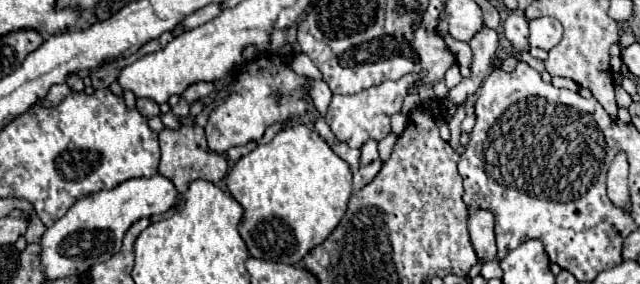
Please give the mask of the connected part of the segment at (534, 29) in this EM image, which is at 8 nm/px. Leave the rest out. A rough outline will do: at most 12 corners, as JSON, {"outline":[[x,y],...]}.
{"outline":[[551,16],[529,20],[529,44],[551,50],[561,24]]}

